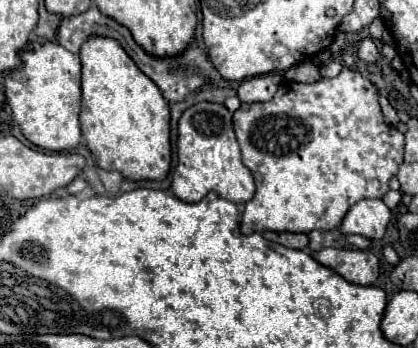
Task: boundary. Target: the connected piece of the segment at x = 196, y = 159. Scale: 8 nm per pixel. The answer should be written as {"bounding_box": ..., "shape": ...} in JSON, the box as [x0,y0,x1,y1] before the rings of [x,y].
{"bounding_box":[171,103,255,203],"shape":[[[195,103],[183,111],[179,119],[177,167],[173,171],[171,191],[185,203],[201,201],[209,191],[219,193],[233,203],[247,203],[255,193],[251,171],[241,163],[239,143],[235,139],[231,113],[219,103]]]}

